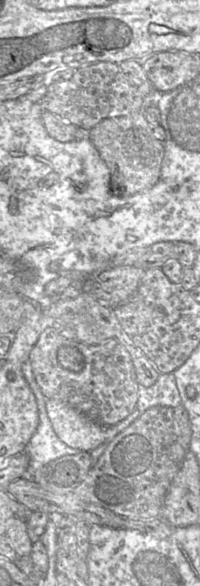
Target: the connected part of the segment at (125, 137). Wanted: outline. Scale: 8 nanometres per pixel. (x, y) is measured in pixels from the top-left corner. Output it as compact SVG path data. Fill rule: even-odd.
M144 111L120 117L107 118L88 132L100 157L106 163L111 175L111 191L126 198L151 189L159 180L164 159L164 143L153 133L153 127L146 120Z

